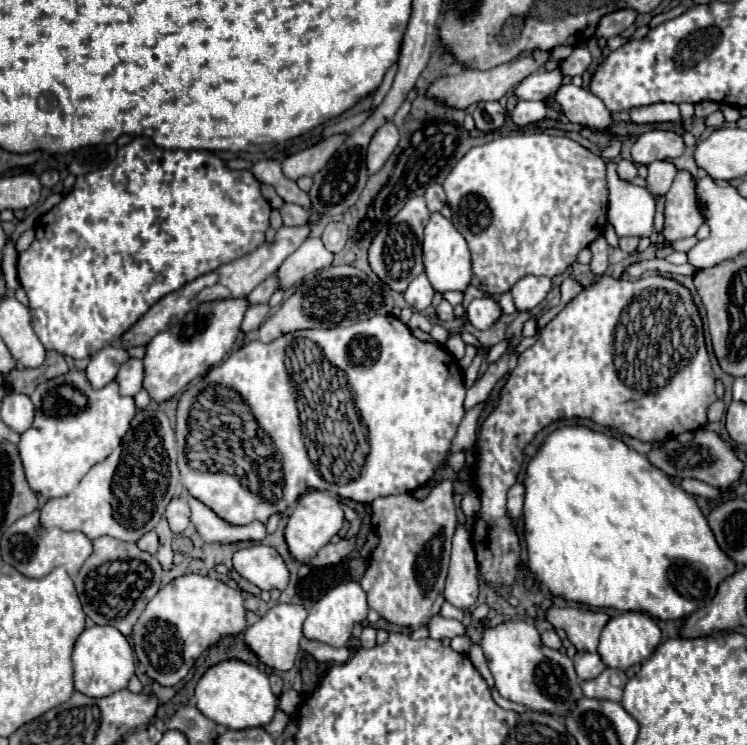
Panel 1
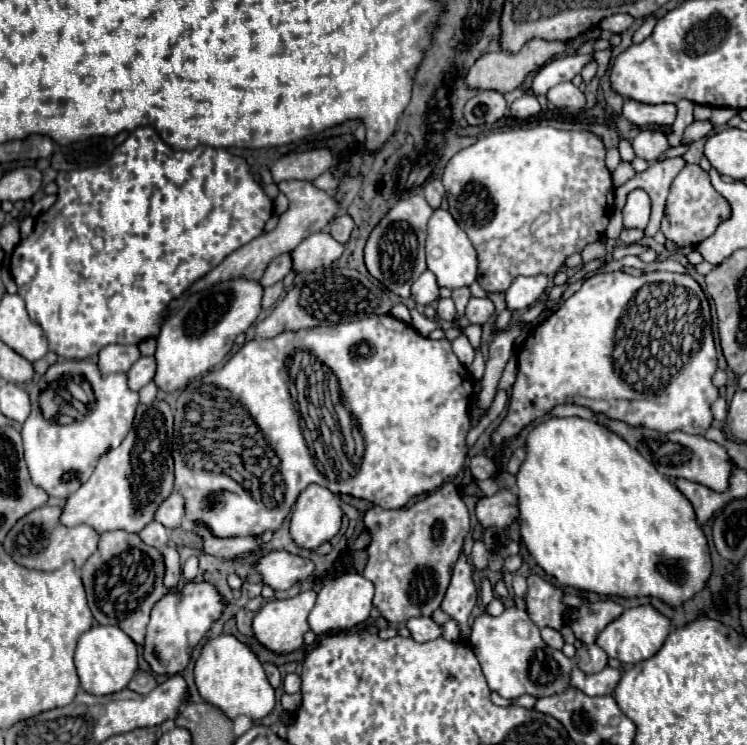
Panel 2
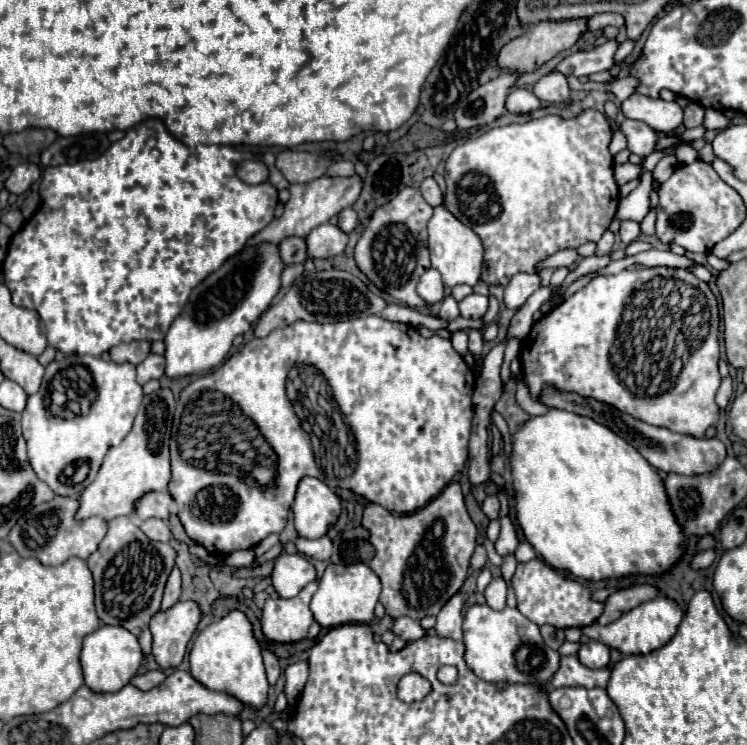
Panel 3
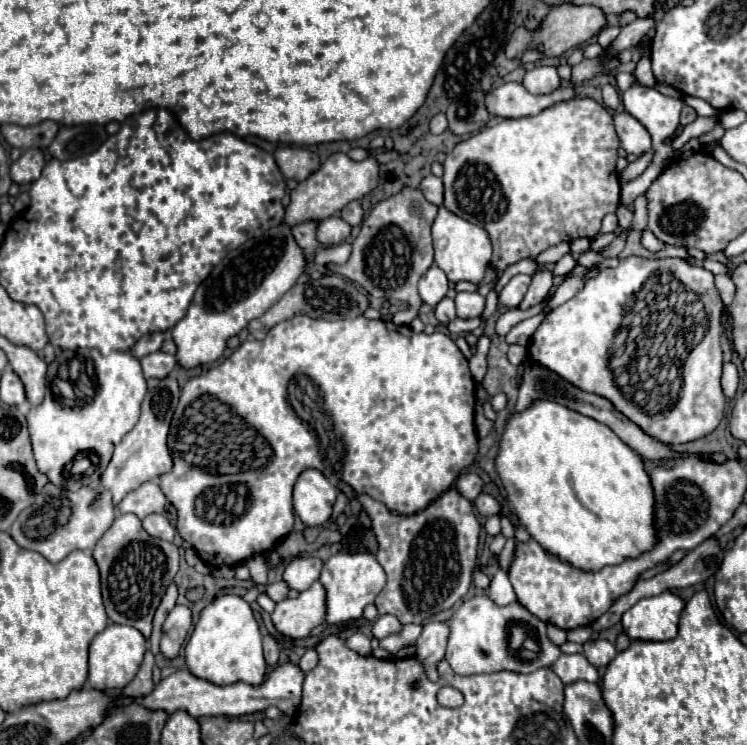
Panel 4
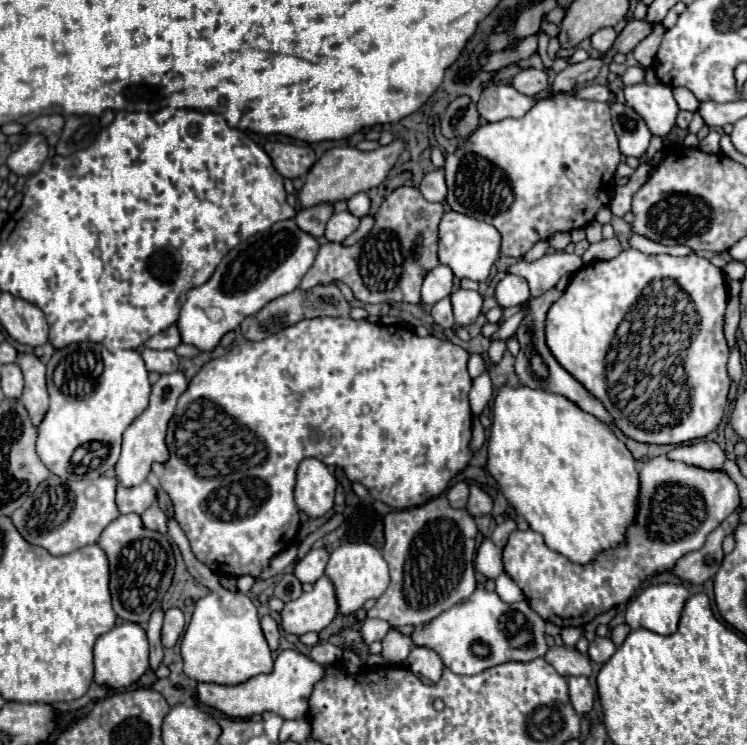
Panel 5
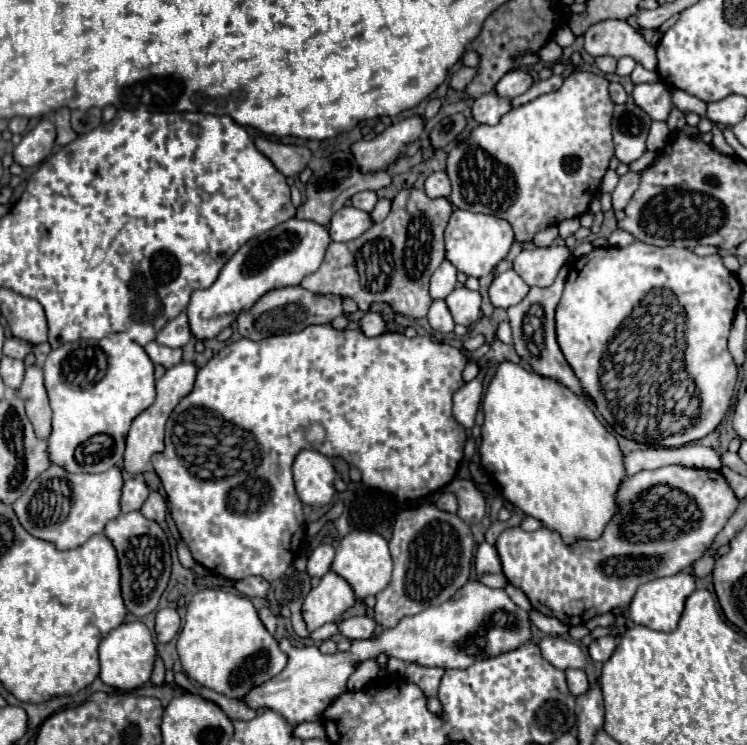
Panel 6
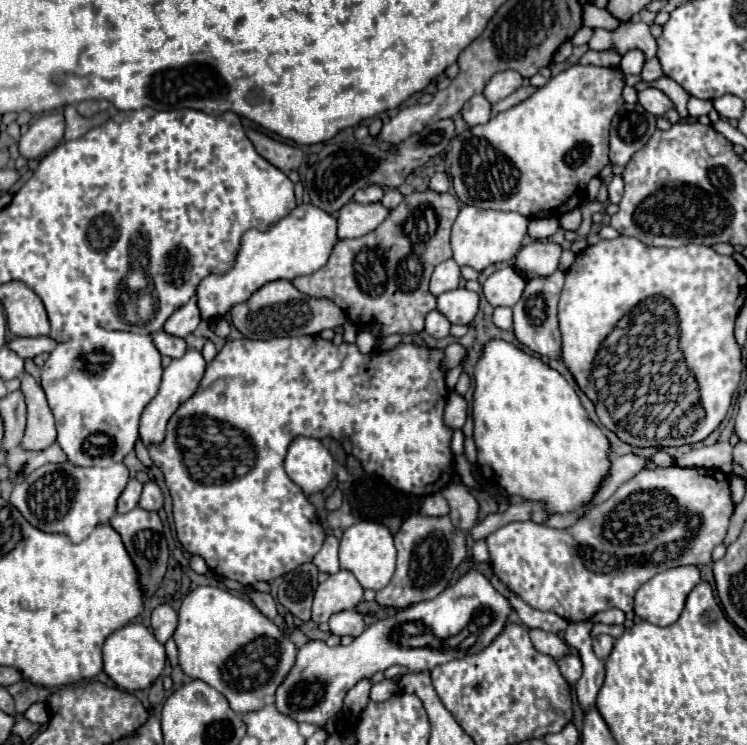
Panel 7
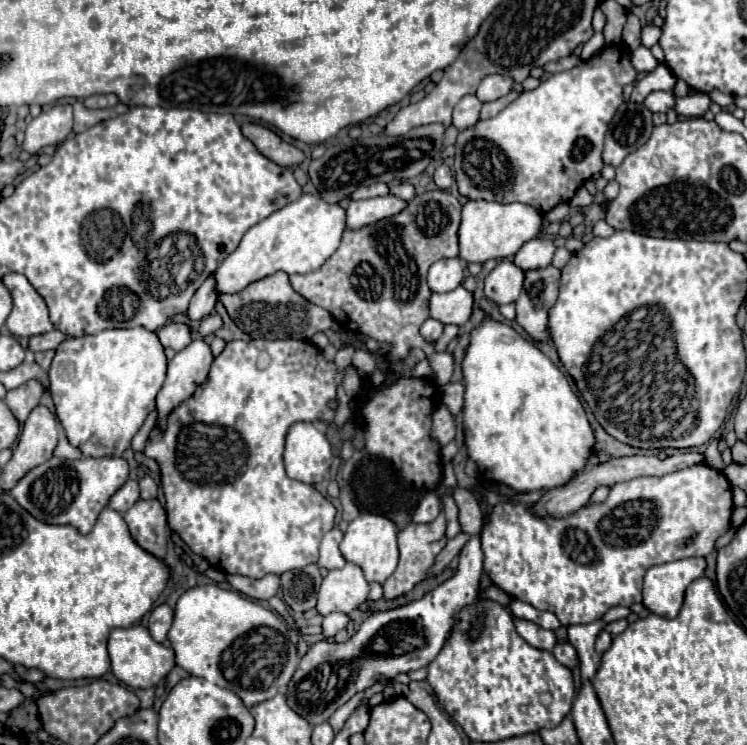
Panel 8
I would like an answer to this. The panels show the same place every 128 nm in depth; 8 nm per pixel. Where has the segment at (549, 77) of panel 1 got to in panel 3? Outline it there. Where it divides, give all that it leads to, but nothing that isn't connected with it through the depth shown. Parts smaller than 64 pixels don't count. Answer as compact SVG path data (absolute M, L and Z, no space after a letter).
M612 38L612 40L606 40L602 46L598 48L592 48L590 52L574 52L570 56L566 56L564 60L558 62L556 70L562 72L564 76L588 76L588 74L594 74L594 72L602 72L602 70L608 70L614 66L614 54L618 50L618 42Z

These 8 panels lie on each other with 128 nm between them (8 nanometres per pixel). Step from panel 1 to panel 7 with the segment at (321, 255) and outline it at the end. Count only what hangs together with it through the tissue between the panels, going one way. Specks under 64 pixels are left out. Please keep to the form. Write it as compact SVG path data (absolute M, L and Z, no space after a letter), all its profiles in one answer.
M350 200L338 212L338 238L360 238L372 232L390 214L382 202L376 204L356 204Z

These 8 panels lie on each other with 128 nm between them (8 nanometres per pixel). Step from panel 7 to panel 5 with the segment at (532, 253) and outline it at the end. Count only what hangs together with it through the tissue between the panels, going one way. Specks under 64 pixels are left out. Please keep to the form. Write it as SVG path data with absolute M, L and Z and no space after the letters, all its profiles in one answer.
M548 252L534 262L520 258L516 264L512 264L508 268L508 272L526 278L526 282L530 286L530 294L540 296L546 290L554 288L562 276L574 274L580 266L584 266L584 264L582 264L582 258L578 254Z

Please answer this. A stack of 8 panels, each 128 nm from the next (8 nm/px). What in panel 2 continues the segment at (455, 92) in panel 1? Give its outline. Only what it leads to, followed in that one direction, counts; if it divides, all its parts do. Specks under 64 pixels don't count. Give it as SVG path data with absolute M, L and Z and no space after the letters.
M532 38L528 44L524 44L524 48L518 54L510 54L510 52L504 52L504 50L484 54L480 60L476 60L476 64L466 74L466 84L470 88L498 90L498 92L506 94L506 92L518 88L530 72L538 72L548 60L564 54L564 50L566 50L566 42L548 42L548 40Z

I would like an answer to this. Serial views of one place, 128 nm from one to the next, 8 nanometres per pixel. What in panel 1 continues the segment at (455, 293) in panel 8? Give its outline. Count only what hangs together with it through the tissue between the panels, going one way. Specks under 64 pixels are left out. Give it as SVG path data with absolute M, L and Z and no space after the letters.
M484 296L484 298L478 298L478 300L470 302L470 306L466 308L466 316L468 316L468 322L474 328L486 330L502 316L502 310L500 310L500 306L494 298Z

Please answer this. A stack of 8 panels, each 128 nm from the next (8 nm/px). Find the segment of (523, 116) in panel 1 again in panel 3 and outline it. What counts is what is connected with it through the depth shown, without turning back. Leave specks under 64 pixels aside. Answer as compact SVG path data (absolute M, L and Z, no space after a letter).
M516 88L506 96L506 110L510 114L530 114L540 106L540 100L526 88Z

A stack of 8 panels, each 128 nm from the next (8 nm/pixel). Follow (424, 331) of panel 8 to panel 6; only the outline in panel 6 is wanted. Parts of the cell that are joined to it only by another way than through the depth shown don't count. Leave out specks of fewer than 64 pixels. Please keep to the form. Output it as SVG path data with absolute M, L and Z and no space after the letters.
M434 300L426 318L428 318L430 326L436 332L448 334L448 332L454 330L454 320L452 320L452 314L450 314L450 310L448 310L448 306L446 306L444 300Z

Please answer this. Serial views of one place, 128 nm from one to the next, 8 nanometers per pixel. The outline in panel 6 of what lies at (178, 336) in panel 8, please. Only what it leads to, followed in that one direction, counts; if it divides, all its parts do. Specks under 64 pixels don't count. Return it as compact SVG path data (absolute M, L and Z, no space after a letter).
M156 340L148 342L144 346L144 350L148 352L148 356L152 358L154 364L162 364L164 368L170 368L182 360L182 348L168 348L168 346L156 344Z

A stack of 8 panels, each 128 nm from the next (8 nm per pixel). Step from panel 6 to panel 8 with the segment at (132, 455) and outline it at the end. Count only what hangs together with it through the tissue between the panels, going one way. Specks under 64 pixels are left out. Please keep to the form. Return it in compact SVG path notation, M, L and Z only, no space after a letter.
M196 338L168 362L166 382L156 398L156 408L160 414L158 424L162 424L170 410L190 398L194 390L206 380L212 360L214 356L208 342L204 338Z

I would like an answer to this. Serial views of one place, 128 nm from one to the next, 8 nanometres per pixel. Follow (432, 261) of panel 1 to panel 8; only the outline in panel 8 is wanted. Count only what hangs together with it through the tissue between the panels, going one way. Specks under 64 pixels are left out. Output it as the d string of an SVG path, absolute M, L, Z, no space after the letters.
M468 200L462 208L460 258L470 262L486 262L490 258L512 258L518 248L536 238L542 228L542 216L528 204L496 204L486 200Z

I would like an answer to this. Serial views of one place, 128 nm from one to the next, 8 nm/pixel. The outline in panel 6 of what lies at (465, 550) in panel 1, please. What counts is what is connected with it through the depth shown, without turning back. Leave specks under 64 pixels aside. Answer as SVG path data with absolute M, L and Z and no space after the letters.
M408 664L406 674L404 674L406 682L414 682L416 686L420 686L424 696L428 698L428 710L438 716L442 716L442 704L440 704L436 692L438 692L442 674L444 674L442 668L426 668L426 666L418 666L418 664Z

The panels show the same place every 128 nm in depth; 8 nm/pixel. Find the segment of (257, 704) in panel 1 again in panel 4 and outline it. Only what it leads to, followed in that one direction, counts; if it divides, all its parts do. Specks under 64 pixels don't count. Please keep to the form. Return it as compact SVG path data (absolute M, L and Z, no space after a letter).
M226 594L210 602L190 634L190 640L184 648L188 670L212 684L228 686L234 682L260 684L266 676L266 660L262 652L262 634L250 604L234 594Z

